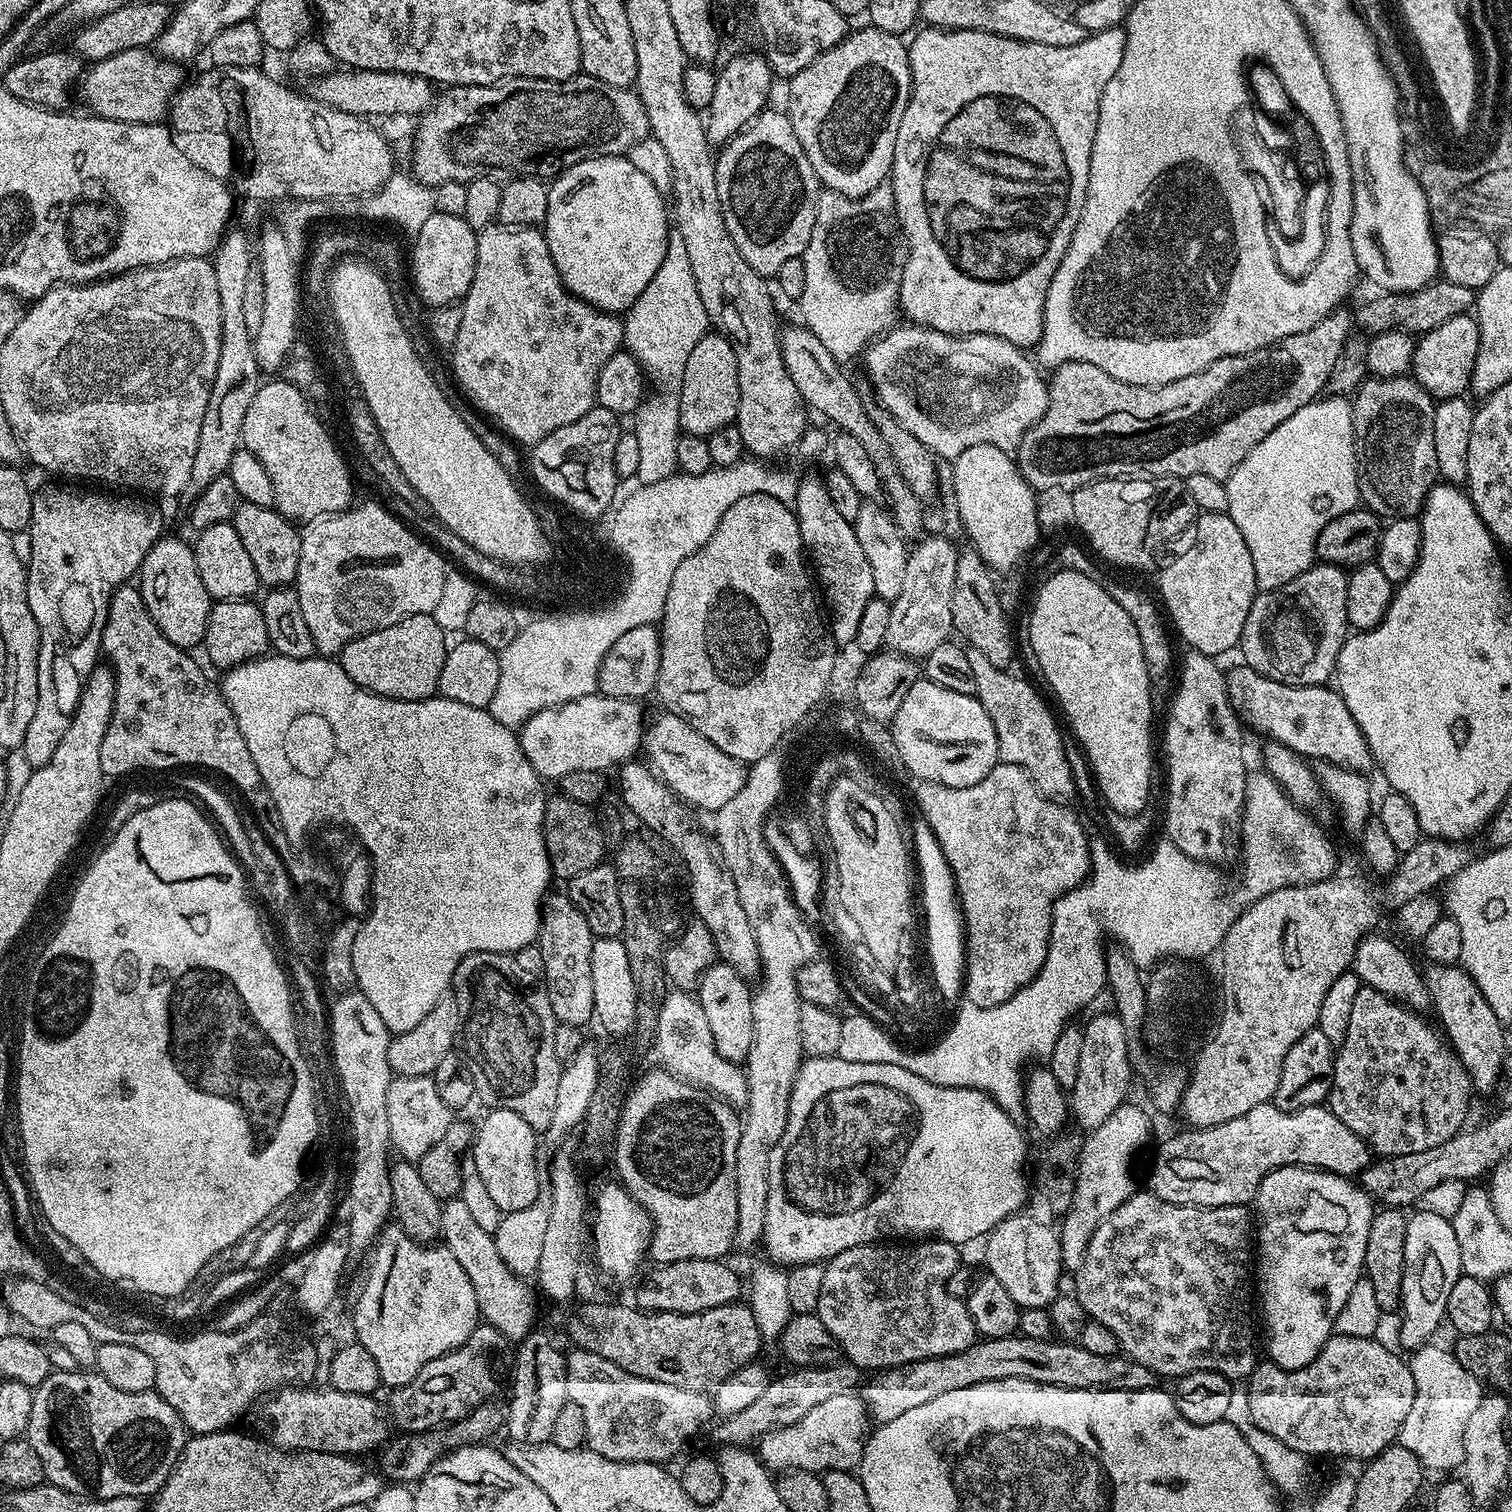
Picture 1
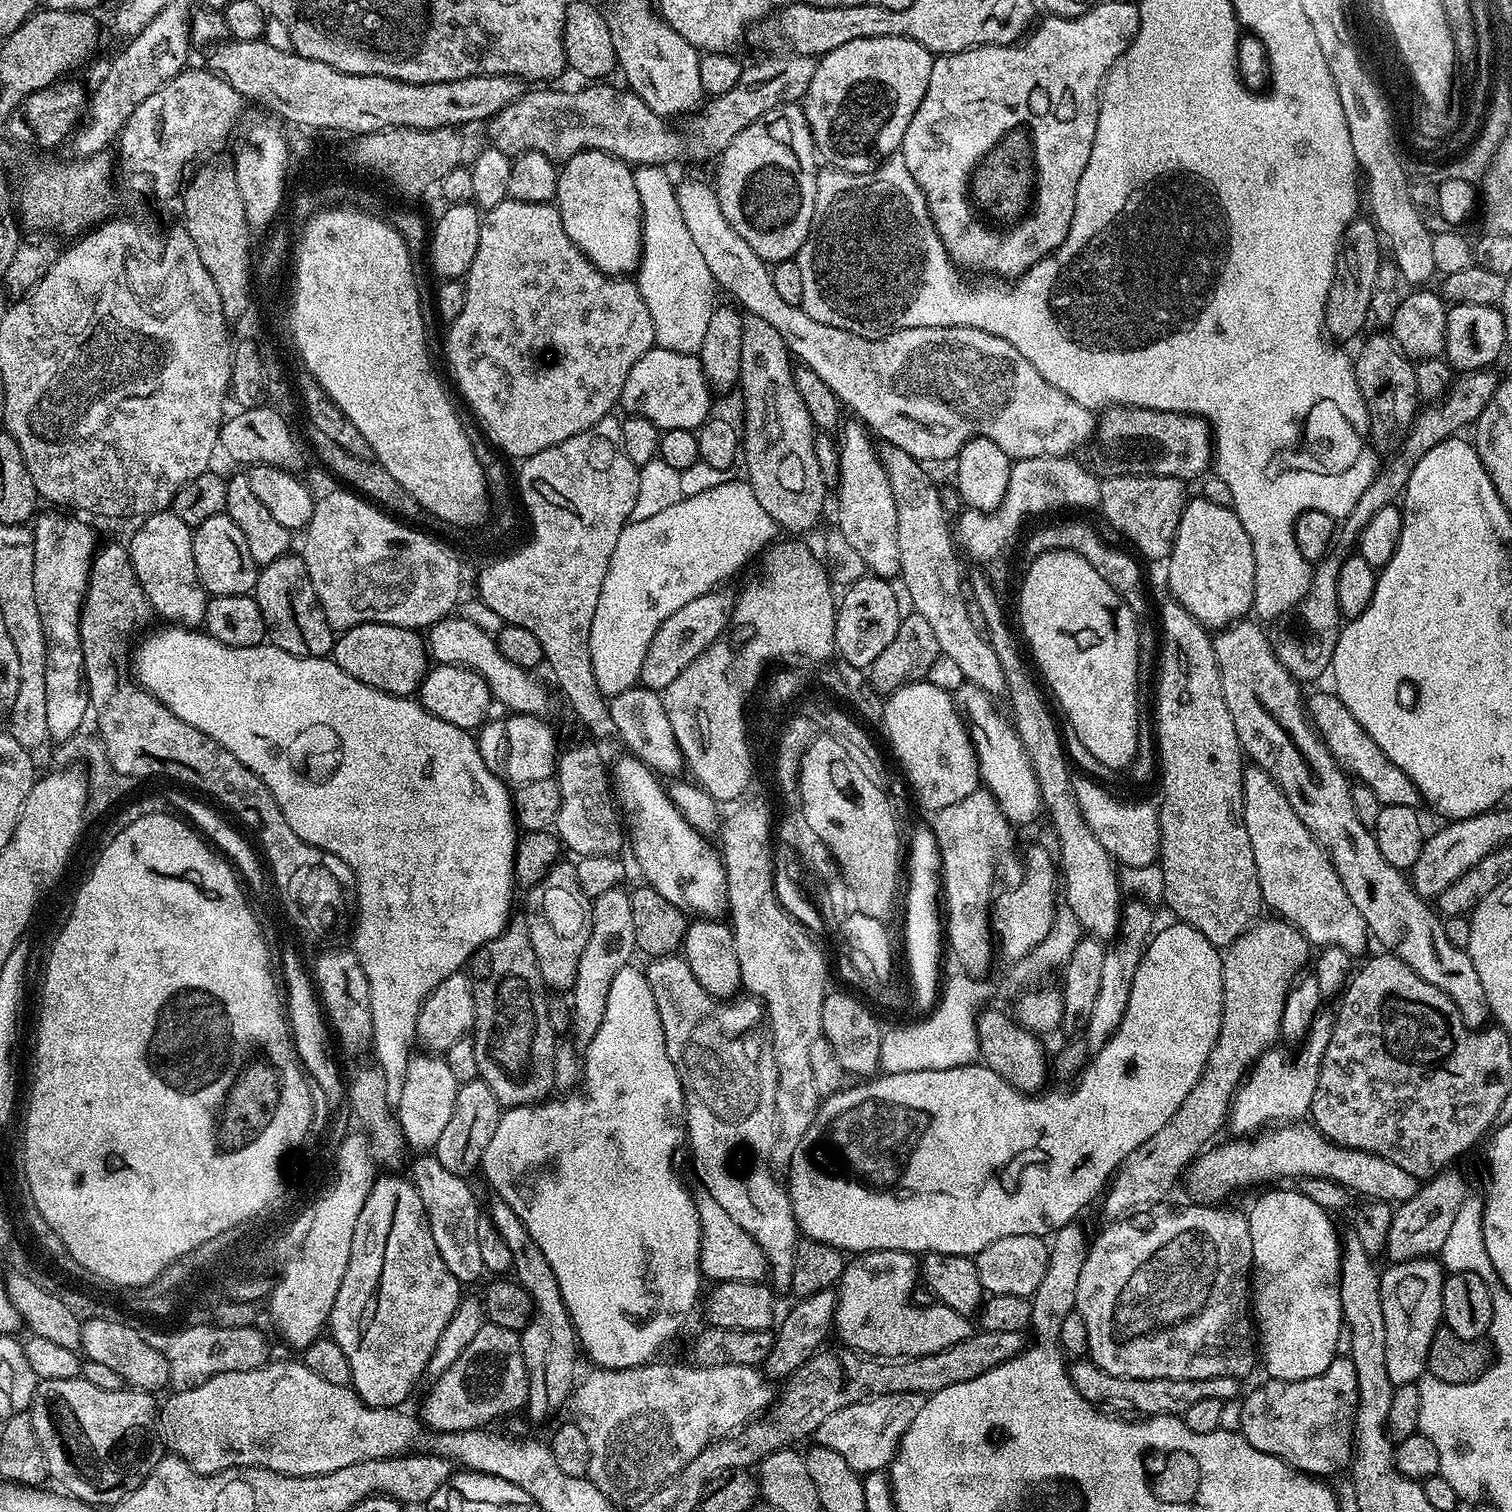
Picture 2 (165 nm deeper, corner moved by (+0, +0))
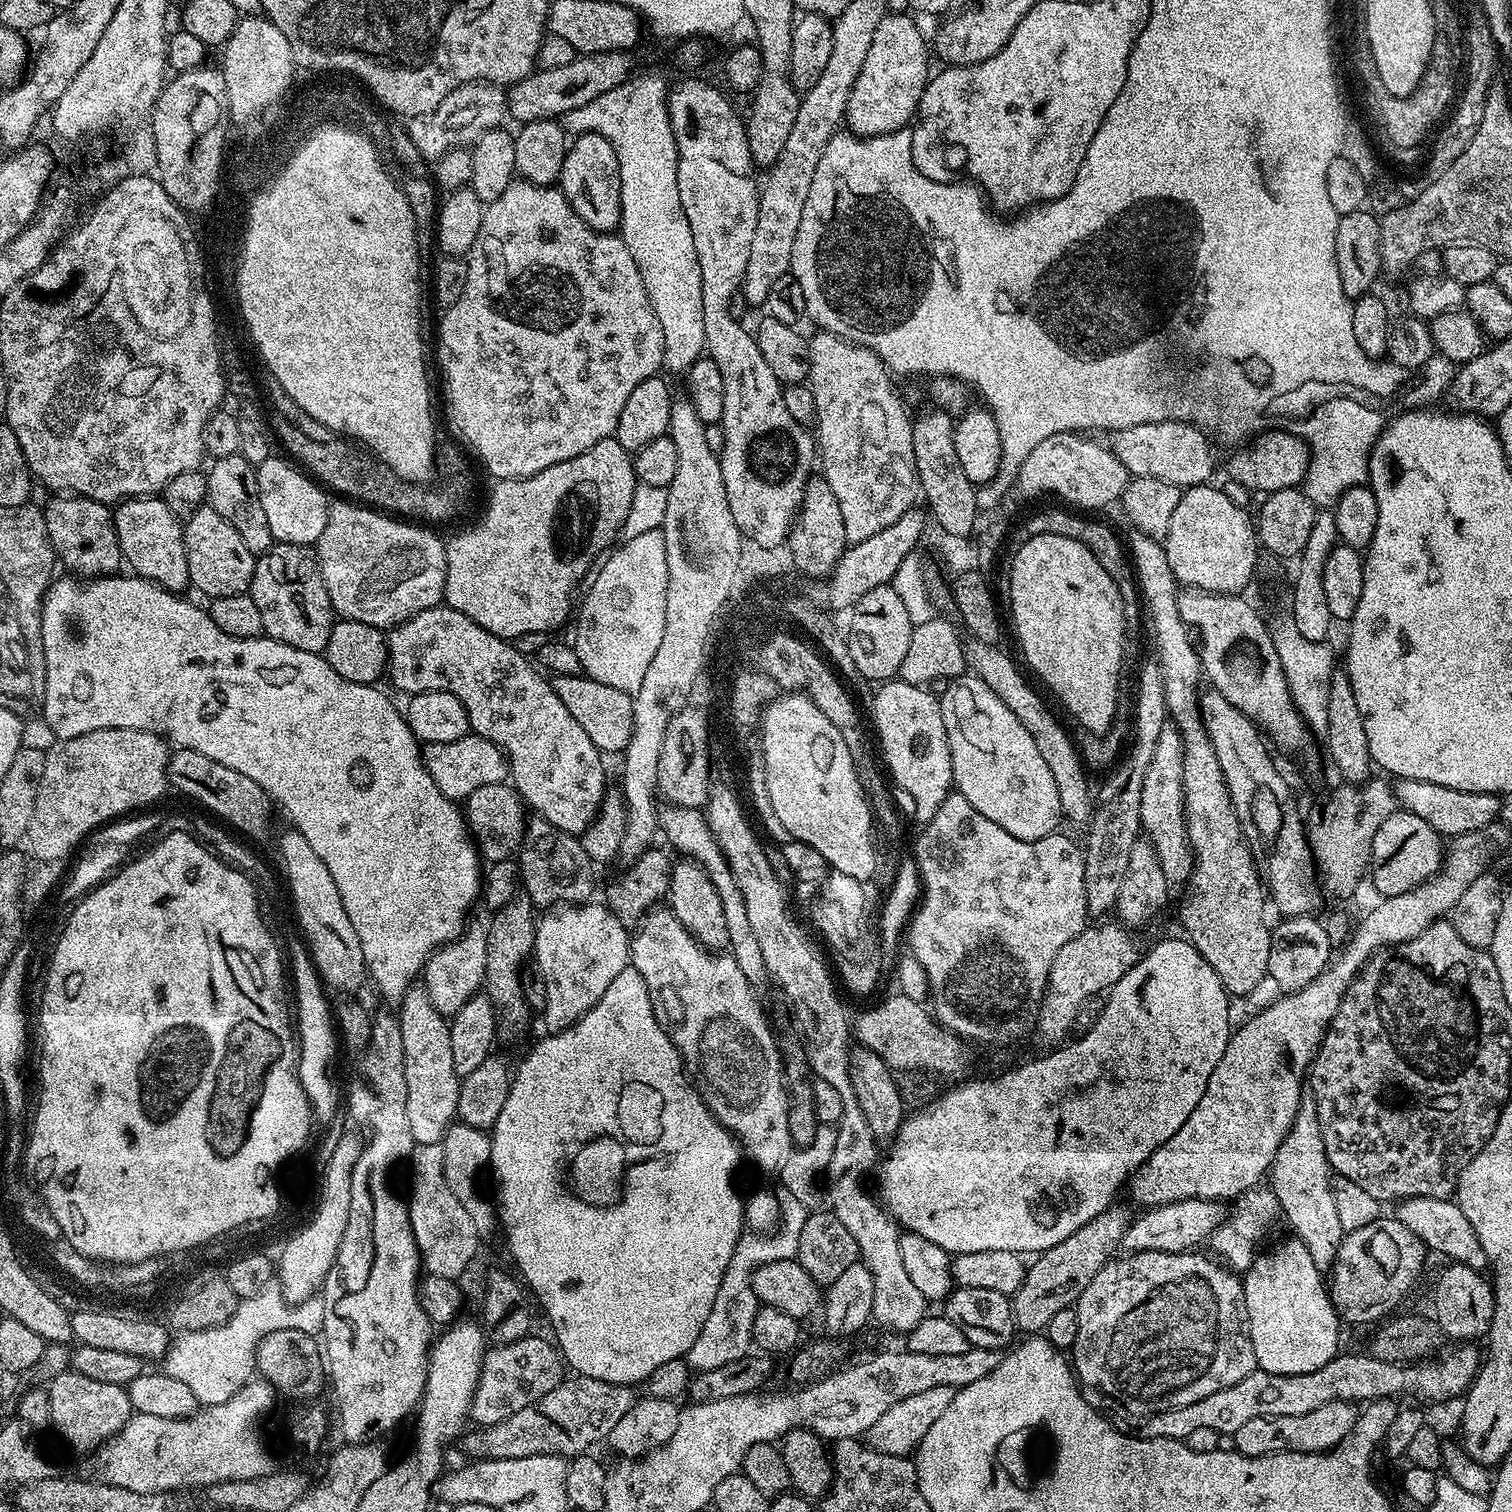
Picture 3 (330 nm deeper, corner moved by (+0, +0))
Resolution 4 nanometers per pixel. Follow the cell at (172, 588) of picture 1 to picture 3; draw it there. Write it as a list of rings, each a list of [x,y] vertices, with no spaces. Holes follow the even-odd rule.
[[[133,498],[123,501],[114,508],[112,518],[120,555],[135,575],[162,586],[167,592],[183,593],[189,587],[184,524],[164,505],[160,498]]]

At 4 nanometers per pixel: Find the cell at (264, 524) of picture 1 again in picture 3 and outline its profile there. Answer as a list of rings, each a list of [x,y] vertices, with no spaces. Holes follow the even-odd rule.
[[[242,455],[227,456],[221,460],[211,461],[212,469],[207,469],[208,478],[208,499],[207,507],[218,510],[234,530],[242,537],[246,550],[254,557],[260,557],[263,552],[269,552],[273,546],[272,535],[270,534],[270,522],[266,513],[262,510],[262,502],[258,498],[256,489],[256,469]]]

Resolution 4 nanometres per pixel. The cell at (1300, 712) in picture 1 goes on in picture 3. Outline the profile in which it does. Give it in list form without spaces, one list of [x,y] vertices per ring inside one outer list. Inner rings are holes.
[[[1397,779],[1392,784],[1396,803],[1410,814],[1418,814],[1441,838],[1451,838],[1482,830],[1482,826],[1497,823],[1500,815],[1501,797],[1494,792],[1471,792],[1470,790],[1450,790],[1450,786],[1438,786],[1438,782]]]

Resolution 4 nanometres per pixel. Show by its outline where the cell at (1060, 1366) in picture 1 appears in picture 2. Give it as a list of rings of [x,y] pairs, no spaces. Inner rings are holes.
[[[1076,1358],[1071,1361],[1068,1376],[1072,1385],[1082,1394],[1084,1400],[1097,1406],[1108,1406],[1104,1404],[1129,1404],[1137,1408],[1137,1413],[1145,1417],[1153,1416],[1180,1416],[1190,1406],[1203,1400],[1218,1400],[1221,1402],[1232,1402],[1241,1395],[1241,1381],[1235,1376],[1219,1376],[1209,1380],[1167,1380],[1166,1378],[1154,1378],[1153,1380],[1127,1380],[1121,1376],[1106,1374],[1091,1359]],[[1240,1392],[1240,1393],[1239,1393]],[[1236,1395],[1238,1395],[1236,1397]]]

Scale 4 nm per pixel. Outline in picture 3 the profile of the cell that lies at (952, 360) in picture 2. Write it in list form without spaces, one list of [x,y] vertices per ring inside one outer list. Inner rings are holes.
[[[1181,420],[1146,422],[1142,426],[1126,426],[1112,432],[1110,438],[1111,450],[1122,466],[1126,466],[1129,477],[1158,478],[1181,490],[1193,488],[1196,484],[1207,484],[1213,479],[1211,476],[1216,468],[1216,456],[1208,441],[1211,439],[1209,433],[1195,424]]]

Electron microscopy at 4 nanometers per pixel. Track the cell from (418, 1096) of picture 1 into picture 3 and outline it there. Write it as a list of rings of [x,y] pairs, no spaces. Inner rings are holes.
[[[420,986],[409,988],[404,999],[399,1001],[398,1008],[406,1066],[406,1119],[410,1121],[410,1134],[417,1144],[439,1144],[446,1130],[457,1119],[456,1107],[462,1079],[454,1070],[449,1021],[434,1010],[430,998]]]

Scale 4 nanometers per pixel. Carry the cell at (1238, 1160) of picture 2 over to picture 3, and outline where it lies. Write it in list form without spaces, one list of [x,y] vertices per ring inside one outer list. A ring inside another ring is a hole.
[[[1406,1198],[1395,1205],[1394,1218],[1406,1226],[1406,1230],[1414,1230],[1416,1237],[1424,1243],[1429,1253],[1441,1252],[1445,1261],[1462,1266],[1470,1266],[1475,1272],[1483,1273],[1488,1268],[1486,1250],[1482,1250],[1482,1242],[1478,1242],[1478,1234],[1474,1234],[1474,1226],[1466,1214],[1449,1198]]]

